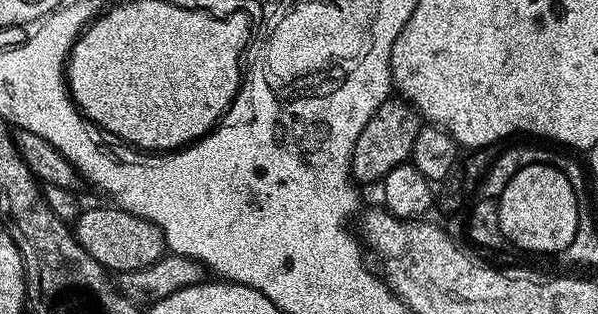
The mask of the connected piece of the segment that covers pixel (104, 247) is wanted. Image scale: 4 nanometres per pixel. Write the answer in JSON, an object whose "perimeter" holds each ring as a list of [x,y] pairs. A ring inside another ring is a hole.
{"perimeter":[[[117,207],[109,208],[87,208],[72,225],[80,247],[84,247],[84,251],[88,251],[96,263],[103,265],[107,271],[119,274],[148,267],[164,256],[167,252],[166,240],[151,221],[140,219]]]}

